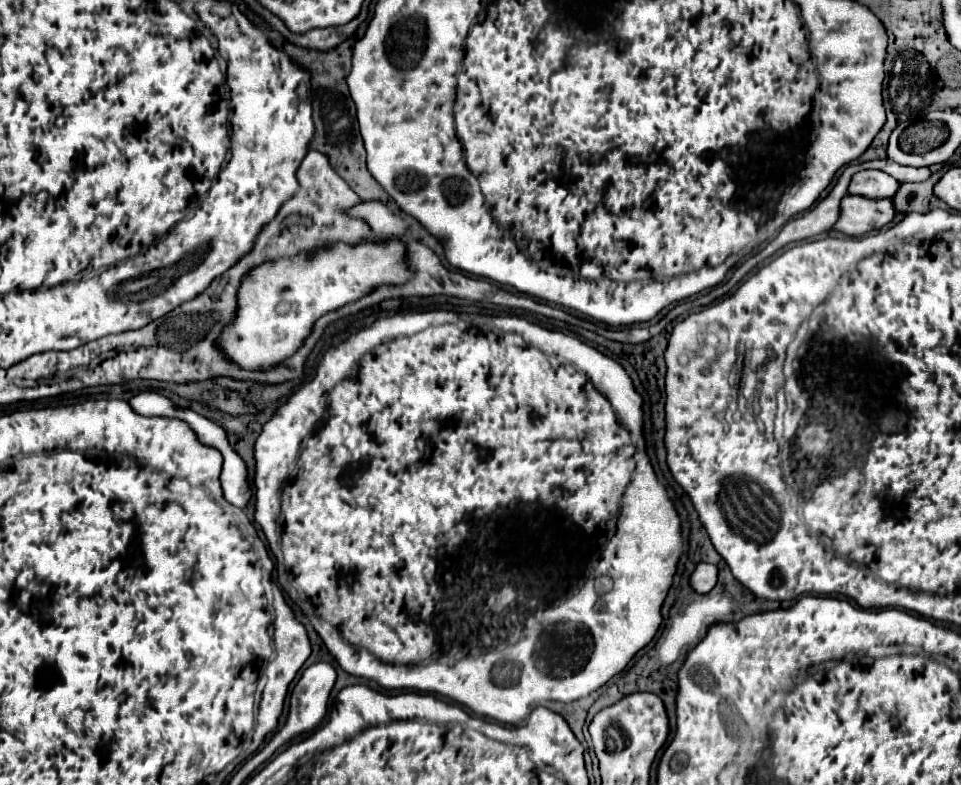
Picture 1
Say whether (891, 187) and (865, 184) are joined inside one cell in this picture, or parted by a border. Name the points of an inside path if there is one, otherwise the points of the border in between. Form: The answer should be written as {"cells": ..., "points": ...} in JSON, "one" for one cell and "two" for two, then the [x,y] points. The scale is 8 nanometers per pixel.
{"cells":"one","points":[[878,185]]}

